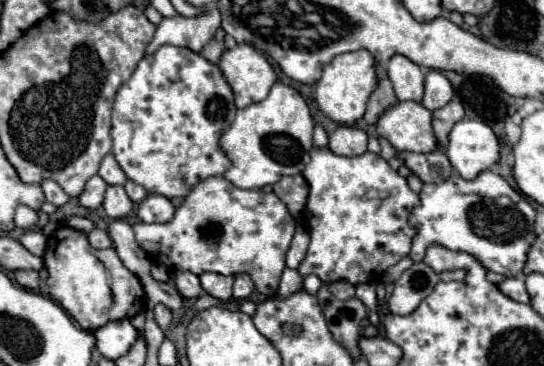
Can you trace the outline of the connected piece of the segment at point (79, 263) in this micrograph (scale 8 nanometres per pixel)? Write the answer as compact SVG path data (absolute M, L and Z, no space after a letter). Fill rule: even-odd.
M59 227L51 235L45 257L43 257L45 267L49 271L49 279L45 281L45 295L49 295L53 301L57 301L85 331L95 331L101 325L105 325L107 321L133 317L145 305L140 281L137 281L137 297L133 297L133 291L129 291L127 301L113 299L109 275L107 275L103 263L93 255L93 251L96 250L91 247L87 241L87 235L83 231L77 231L71 227Z

